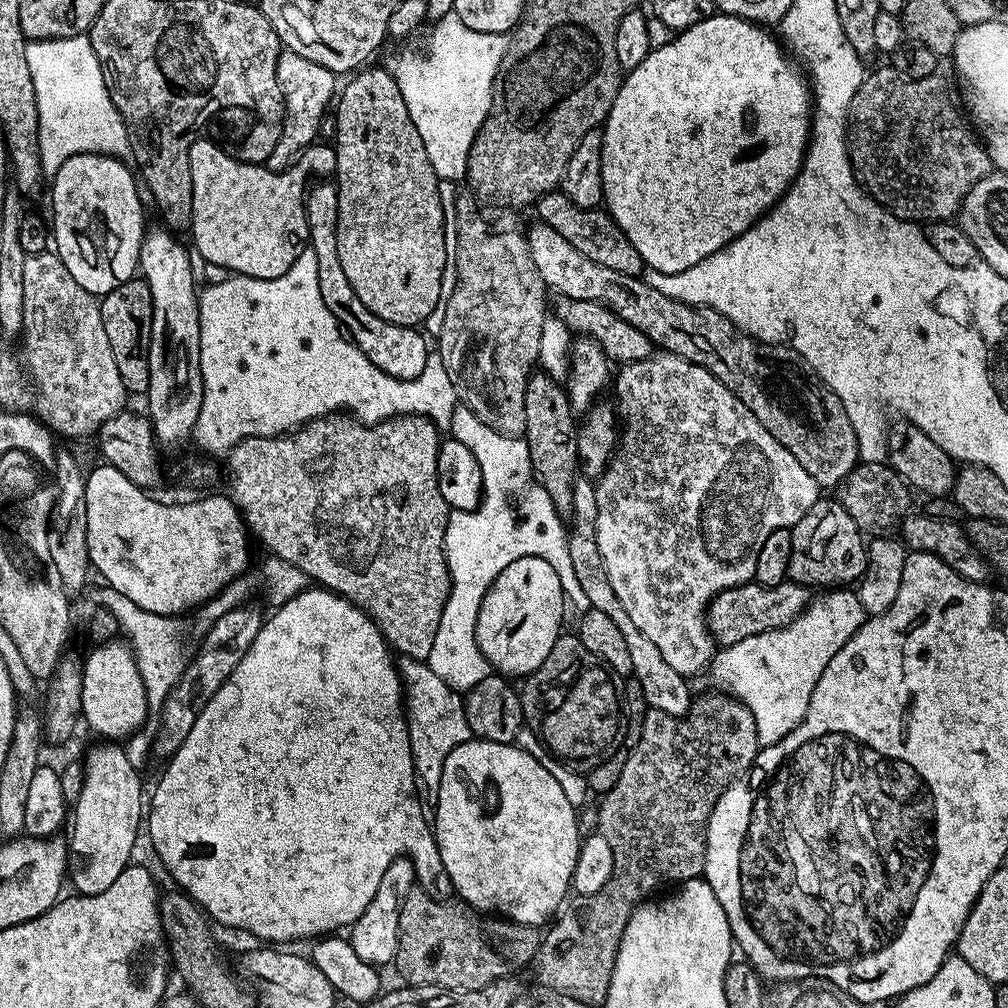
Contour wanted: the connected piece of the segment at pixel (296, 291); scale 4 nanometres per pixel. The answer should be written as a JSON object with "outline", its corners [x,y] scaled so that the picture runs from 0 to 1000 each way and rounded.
{"outline":[[[307,244],[300,248],[300,252],[288,264],[284,272],[276,276],[261,278],[251,274],[235,274],[230,272],[226,279],[215,283],[205,283],[197,291],[198,299],[198,362],[202,376],[202,390],[200,391],[200,407],[194,416],[194,426],[191,427],[189,436],[202,448],[218,448],[224,450],[233,440],[244,435],[253,433],[276,433],[289,430],[291,427],[301,425],[307,417],[316,417],[318,413],[327,413],[343,407],[344,412],[354,416],[358,421],[378,421],[381,417],[388,417],[394,413],[424,413],[434,426],[444,427],[448,424],[448,412],[454,404],[454,394],[450,379],[446,379],[446,371],[442,371],[442,363],[438,363],[436,348],[426,348],[423,355],[423,367],[415,371],[410,377],[396,377],[371,363],[359,347],[350,341],[348,336],[339,328],[336,319],[323,308],[323,300],[319,300],[319,288],[315,288],[315,256],[312,256],[312,248]]]}

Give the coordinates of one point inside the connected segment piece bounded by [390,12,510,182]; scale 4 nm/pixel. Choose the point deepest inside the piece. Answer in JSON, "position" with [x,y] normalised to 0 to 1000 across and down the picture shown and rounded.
{"position":[443,89]}

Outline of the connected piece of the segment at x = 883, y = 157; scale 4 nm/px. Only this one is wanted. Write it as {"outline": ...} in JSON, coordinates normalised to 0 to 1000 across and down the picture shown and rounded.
{"outline":[[[878,65],[870,71],[862,70],[858,74],[855,85],[851,85],[851,93],[841,106],[841,156],[845,162],[845,167],[849,170],[849,177],[853,180],[854,187],[861,191],[865,197],[870,198],[873,203],[882,210],[885,210],[891,216],[904,218],[906,220],[924,220],[926,218],[944,218],[952,209],[952,201],[956,199],[956,193],[959,192],[965,185],[985,170],[986,164],[984,158],[980,155],[980,148],[970,138],[969,132],[962,126],[957,112],[948,108],[948,103],[944,100],[944,95],[940,92],[940,87],[932,79],[932,74],[926,73],[919,77],[910,79],[899,79],[895,75],[889,74],[888,67]]]}

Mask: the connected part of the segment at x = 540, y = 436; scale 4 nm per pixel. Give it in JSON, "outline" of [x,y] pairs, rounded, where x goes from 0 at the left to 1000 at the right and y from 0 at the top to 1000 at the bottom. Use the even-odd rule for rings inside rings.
{"outline":[[[529,368],[522,379],[522,423],[518,435],[524,440],[526,458],[528,465],[532,468],[532,475],[540,483],[542,490],[546,490],[546,498],[550,498],[552,509],[557,514],[563,514],[567,511],[569,498],[567,483],[573,471],[572,428],[573,417],[557,378],[544,372],[543,368]]]}

